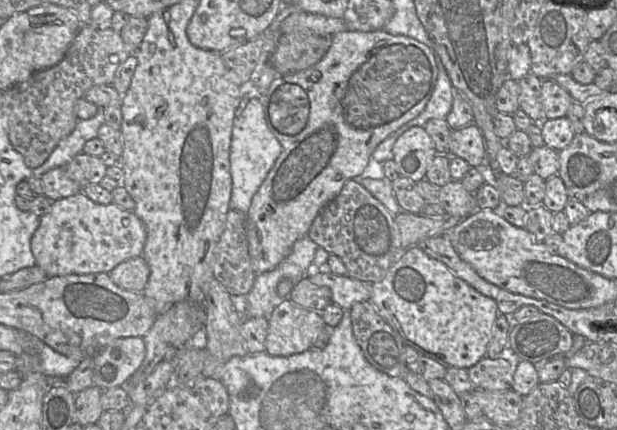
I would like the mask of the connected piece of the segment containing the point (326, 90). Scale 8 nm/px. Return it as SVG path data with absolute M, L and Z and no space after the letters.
M383 29L370 32L345 30L332 36L332 43L323 58L313 66L295 73L278 75L261 99L268 128L281 145L281 153L254 194L246 213L246 233L254 271L262 274L275 269L291 252L294 243L307 236L319 212L332 201L348 180L360 176L365 170L375 148L402 125L416 118L426 107L436 85L438 67L433 50L427 45L404 35L392 35Z

